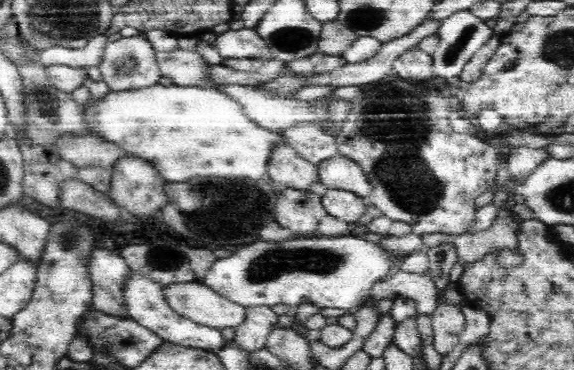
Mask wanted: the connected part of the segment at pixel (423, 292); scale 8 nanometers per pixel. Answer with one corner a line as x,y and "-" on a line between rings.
400,270
394,273
392,277
386,277
385,280
375,282
357,312
361,312
367,303
379,303
380,300
394,302
399,298
414,300
419,315
432,316
436,312
436,306
438,306
438,296
429,271
416,274

